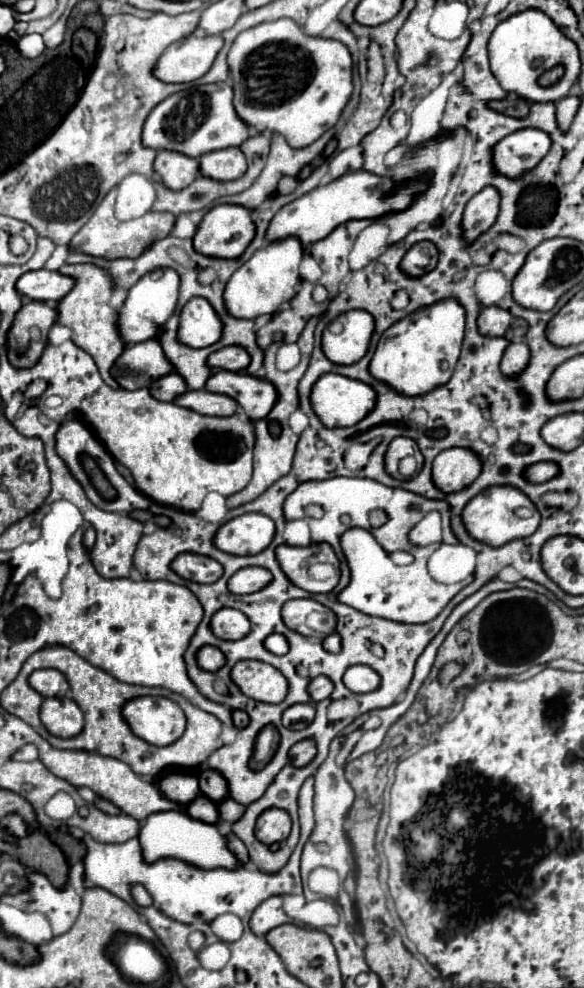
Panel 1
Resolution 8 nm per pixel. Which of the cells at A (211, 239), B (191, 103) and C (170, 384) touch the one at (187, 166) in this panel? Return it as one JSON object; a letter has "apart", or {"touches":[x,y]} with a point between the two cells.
{"A":"apart","B":{"touches":[179,151]},"C":"apart"}

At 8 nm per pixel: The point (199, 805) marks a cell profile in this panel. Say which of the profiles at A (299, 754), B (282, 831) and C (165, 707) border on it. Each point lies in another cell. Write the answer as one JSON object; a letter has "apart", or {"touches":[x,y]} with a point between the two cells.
{"A":"apart","B":"apart","C":"apart"}

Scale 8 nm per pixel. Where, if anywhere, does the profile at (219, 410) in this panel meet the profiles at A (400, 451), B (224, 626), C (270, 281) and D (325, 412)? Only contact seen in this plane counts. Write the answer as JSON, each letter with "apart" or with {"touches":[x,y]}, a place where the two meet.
{"A":"apart","B":"apart","C":"apart","D":"apart"}

